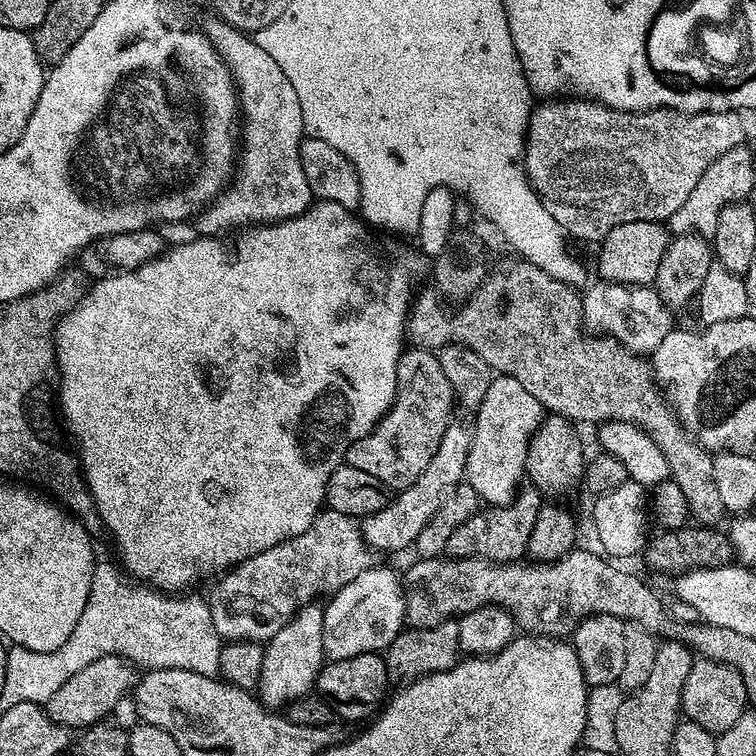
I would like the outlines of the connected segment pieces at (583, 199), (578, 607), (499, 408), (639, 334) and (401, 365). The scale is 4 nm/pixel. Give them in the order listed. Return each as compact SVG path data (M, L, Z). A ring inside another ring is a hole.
M556 98L548 103L540 102L533 107L532 120L528 123L528 143L523 165L533 188L540 196L540 201L548 207L550 214L554 214L554 218L559 221L560 227L569 237L577 236L580 240L599 242L604 239L606 233L614 230L614 226L626 222L638 222L639 220L666 222L674 214L674 210L678 210L678 206L682 206L682 202L690 198L690 190L698 186L698 178L706 174L706 166L710 166L714 158L722 158L722 154L739 148L745 143L743 120L745 117L739 112L675 112L672 108L653 108L650 112L615 112L612 108L605 108L602 104L589 102L584 98L571 98L572 100L568 101L560 99L564 98ZM560 148L566 148L567 154L557 162L552 176L548 182L544 183L544 152L556 154Z
M569 550L556 560L528 564L493 562L485 558L449 558L444 554L416 558L402 572L407 623L414 628L433 628L453 618L464 617L468 612L477 612L479 608L499 606L511 612L512 619L524 630L552 630L548 628L571 625L593 614L637 624L651 634L667 630L668 612L650 585L634 573L611 564L616 562L603 555L576 551Z
M500 374L490 382L486 398L482 398L474 416L476 425L472 424L470 428L469 454L464 468L466 482L474 486L485 505L511 504L520 479L525 479L528 444L546 416L545 405L538 398L534 398L532 390L525 388L521 380Z
M601 280L595 283L581 297L581 314L588 314L592 320L602 320L600 330L606 334L615 334L628 351L647 355L661 344L666 334L673 331L673 313L661 304L660 296L654 287Z
M405 347L398 362L396 400L367 436L348 445L347 463L368 471L383 482L404 482L422 474L453 419L452 408L452 384L446 374L442 374L439 355L427 348Z

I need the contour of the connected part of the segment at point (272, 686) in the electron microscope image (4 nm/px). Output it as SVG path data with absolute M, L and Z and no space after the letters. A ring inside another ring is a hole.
M319 603L305 604L286 627L278 630L264 648L260 667L258 699L272 710L283 709L293 702L307 697L316 687L316 679L326 663L324 654L324 608Z

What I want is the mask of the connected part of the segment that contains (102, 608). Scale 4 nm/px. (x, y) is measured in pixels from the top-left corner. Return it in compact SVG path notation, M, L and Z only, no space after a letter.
M98 572L93 575L90 598L86 602L86 610L82 612L82 618L78 618L78 626L66 638L66 642L58 650L53 652L32 652L28 648L13 647L8 654L8 666L6 668L6 685L32 684L31 703L41 706L47 705L50 698L54 698L54 690L66 683L80 670L86 670L94 662L98 662L107 656L118 656L121 660L127 660L133 666L141 666L144 670L154 668L177 668L178 670L190 670L203 676L216 676L220 670L220 650L222 637L214 626L214 618L207 599L192 596L176 606L168 606L165 597L156 590L144 590L148 592L119 592L112 584L104 584L104 578Z

